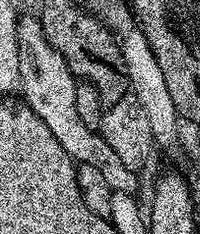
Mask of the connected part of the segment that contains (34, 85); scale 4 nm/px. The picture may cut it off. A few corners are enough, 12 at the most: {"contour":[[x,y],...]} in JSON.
{"contour":[[20,17],[22,101],[77,164],[134,195],[125,168],[78,116],[77,79],[38,17]]}

